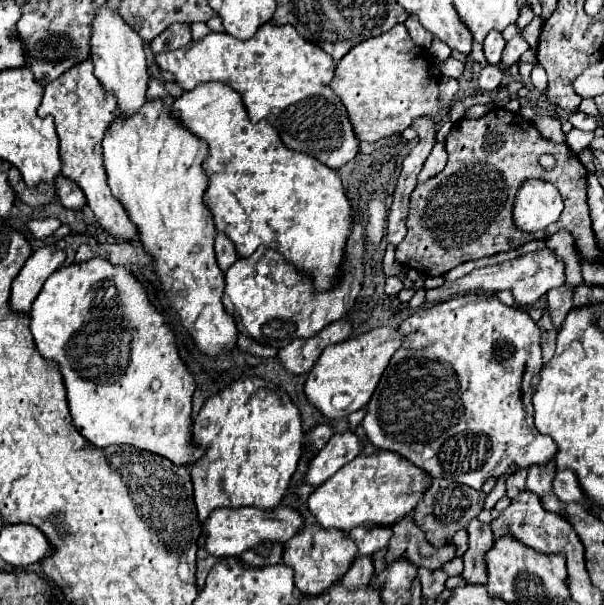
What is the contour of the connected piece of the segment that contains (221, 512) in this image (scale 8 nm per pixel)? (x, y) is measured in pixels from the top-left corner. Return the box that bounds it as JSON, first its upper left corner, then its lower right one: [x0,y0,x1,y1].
[203,507,301,557]

